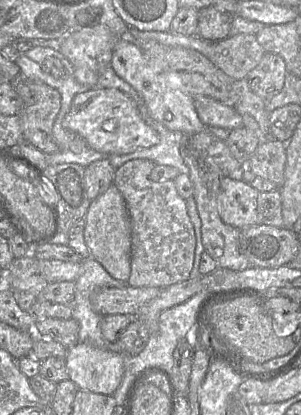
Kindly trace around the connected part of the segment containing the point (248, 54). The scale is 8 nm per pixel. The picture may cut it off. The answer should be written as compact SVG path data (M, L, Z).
M237 34L213 42L207 58L225 74L239 80L247 77L264 54L256 35Z

